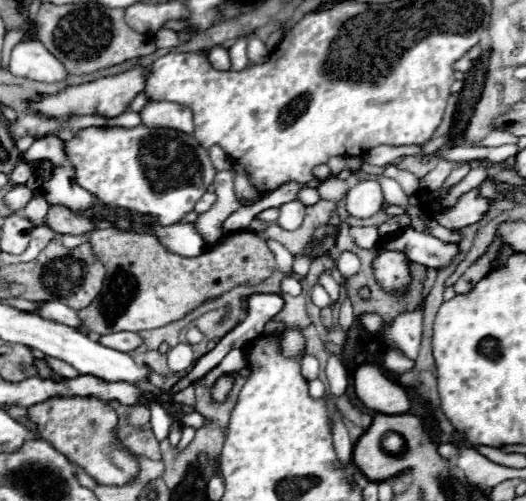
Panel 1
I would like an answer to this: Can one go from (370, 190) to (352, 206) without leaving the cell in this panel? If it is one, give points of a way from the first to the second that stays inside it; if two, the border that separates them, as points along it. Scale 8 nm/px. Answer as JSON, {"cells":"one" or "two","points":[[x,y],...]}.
{"cells":"one","points":[[363,201]]}

